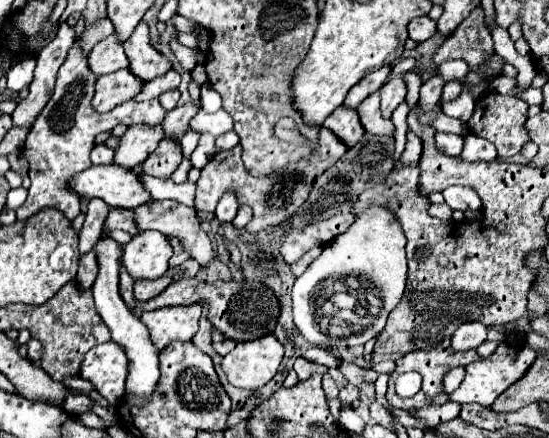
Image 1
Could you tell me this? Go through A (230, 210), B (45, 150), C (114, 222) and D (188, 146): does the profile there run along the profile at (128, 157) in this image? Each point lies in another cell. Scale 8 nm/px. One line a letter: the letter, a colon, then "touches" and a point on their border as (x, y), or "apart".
A: apart
B: touches (145, 126)
C: apart
D: apart

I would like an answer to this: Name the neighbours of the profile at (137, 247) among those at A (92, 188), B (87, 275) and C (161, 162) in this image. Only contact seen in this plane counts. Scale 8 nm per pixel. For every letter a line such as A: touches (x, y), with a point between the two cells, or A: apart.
A: apart
B: apart
C: apart

